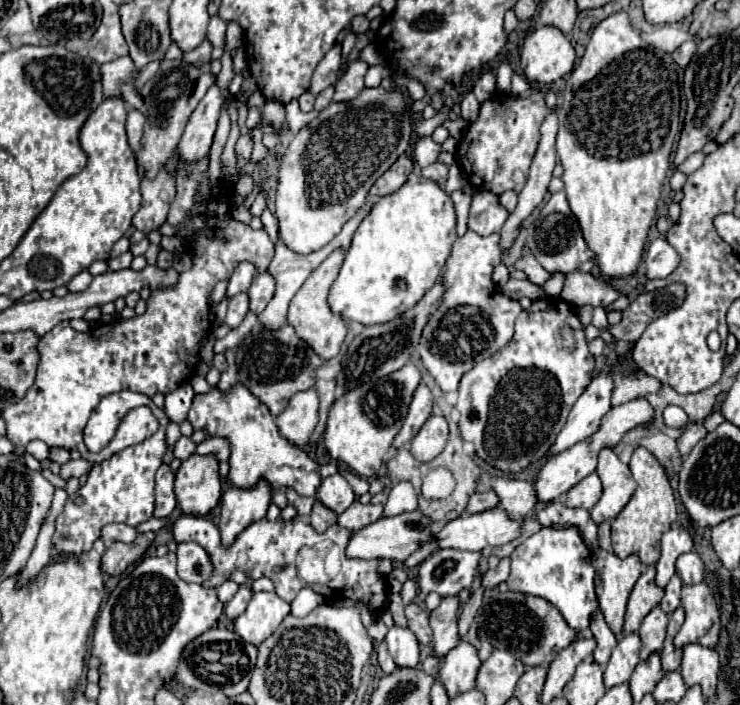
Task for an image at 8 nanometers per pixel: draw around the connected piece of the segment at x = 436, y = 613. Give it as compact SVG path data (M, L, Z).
M456 596L442 598L442 604L430 612L430 626L434 630L434 654L444 658L452 648L458 646L458 608Z

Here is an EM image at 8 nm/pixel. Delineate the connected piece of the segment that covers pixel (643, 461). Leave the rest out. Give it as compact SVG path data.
M640 446L634 450L630 460L630 470L634 480L638 482L638 488L632 494L630 502L622 508L622 512L612 520L612 548L620 558L638 554L642 564L656 564L660 558L660 538L678 518L676 500L670 482L664 474L664 468L646 448Z

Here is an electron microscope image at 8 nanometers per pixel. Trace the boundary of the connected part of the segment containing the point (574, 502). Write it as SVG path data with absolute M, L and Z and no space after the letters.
M590 474L586 476L584 480L580 480L568 494L566 494L566 500L564 504L568 508L586 508L586 510L592 510L596 506L596 502L600 500L600 494L602 494L602 484L600 484L600 478L598 474Z

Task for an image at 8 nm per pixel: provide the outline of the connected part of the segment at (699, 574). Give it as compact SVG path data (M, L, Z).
M696 552L682 554L676 562L676 574L684 580L684 584L698 584L704 578L704 564Z

